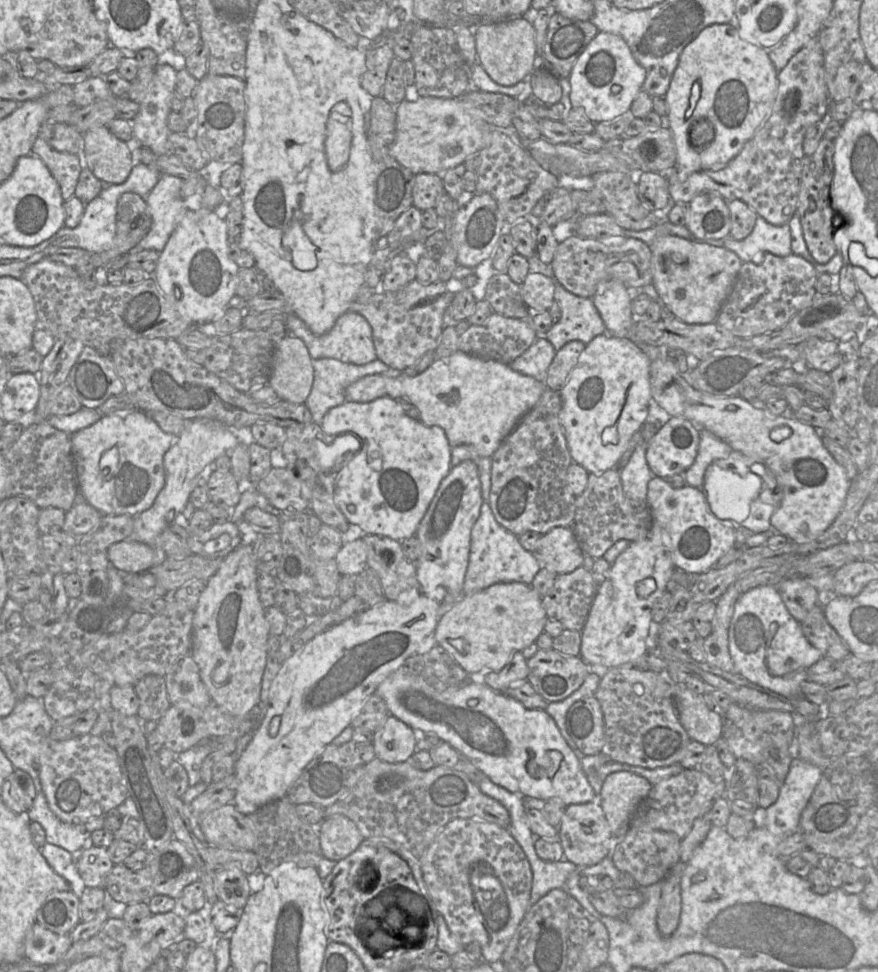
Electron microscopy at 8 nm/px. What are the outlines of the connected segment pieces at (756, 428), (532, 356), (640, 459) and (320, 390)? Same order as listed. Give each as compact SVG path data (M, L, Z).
M635 342L648 356L650 364L651 395L670 416L679 416L690 420L702 429L712 432L725 441L732 450L766 465L775 475L780 490L778 507L770 518L771 526L781 535L798 544L815 540L836 519L840 513L851 480L847 478L846 470L839 465L822 443L822 433L812 426L797 419L784 418L782 415L771 414L767 409L756 408L740 395L714 396L692 387L681 374L673 359L670 359L663 349L643 342Z
M538 337L523 354L509 363L509 366L545 383L548 367L555 354L556 350L551 342L545 337Z
M640 442L627 464L619 469L624 495L634 501L646 501L647 486L654 477L646 461L647 444Z
M334 358L312 359L314 380L305 405L312 421L321 426L325 414L347 401L345 390L353 382L371 374L382 374L390 367L378 358L363 364L345 363Z

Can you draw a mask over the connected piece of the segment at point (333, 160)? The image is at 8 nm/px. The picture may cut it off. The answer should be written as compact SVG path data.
M345 101L333 106L325 139L327 165L332 172L342 170L348 163L352 141L351 117L351 108Z

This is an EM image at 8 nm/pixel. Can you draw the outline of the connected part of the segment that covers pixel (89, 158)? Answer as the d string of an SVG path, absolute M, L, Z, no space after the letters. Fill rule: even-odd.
M107 126L84 133L87 168L105 185L125 182L133 168L131 144L118 139Z

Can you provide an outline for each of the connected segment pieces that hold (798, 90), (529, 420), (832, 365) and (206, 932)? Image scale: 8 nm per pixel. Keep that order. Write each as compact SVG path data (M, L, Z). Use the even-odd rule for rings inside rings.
M818 39L803 46L778 72L778 90L771 114L753 137L745 143L739 154L718 169L676 171L666 173L672 203L688 204L703 192L715 192L726 201L741 200L768 223L780 226L788 223L797 213L798 193L803 166L803 140L808 128L821 119L828 119L830 97L825 80L824 56Z
M547 387L538 402L521 418L491 457L489 505L497 522L516 536L526 531L545 534L557 526L572 527L576 496L570 490L566 474L573 461L559 420L561 407L559 392Z
M811 337L797 345L807 368L826 373L832 372L841 362L838 341L827 341Z
M206 901L205 906L197 912L188 913L185 917L183 938L191 939L198 946L213 948L214 943L220 936L213 926L210 918L212 905Z

